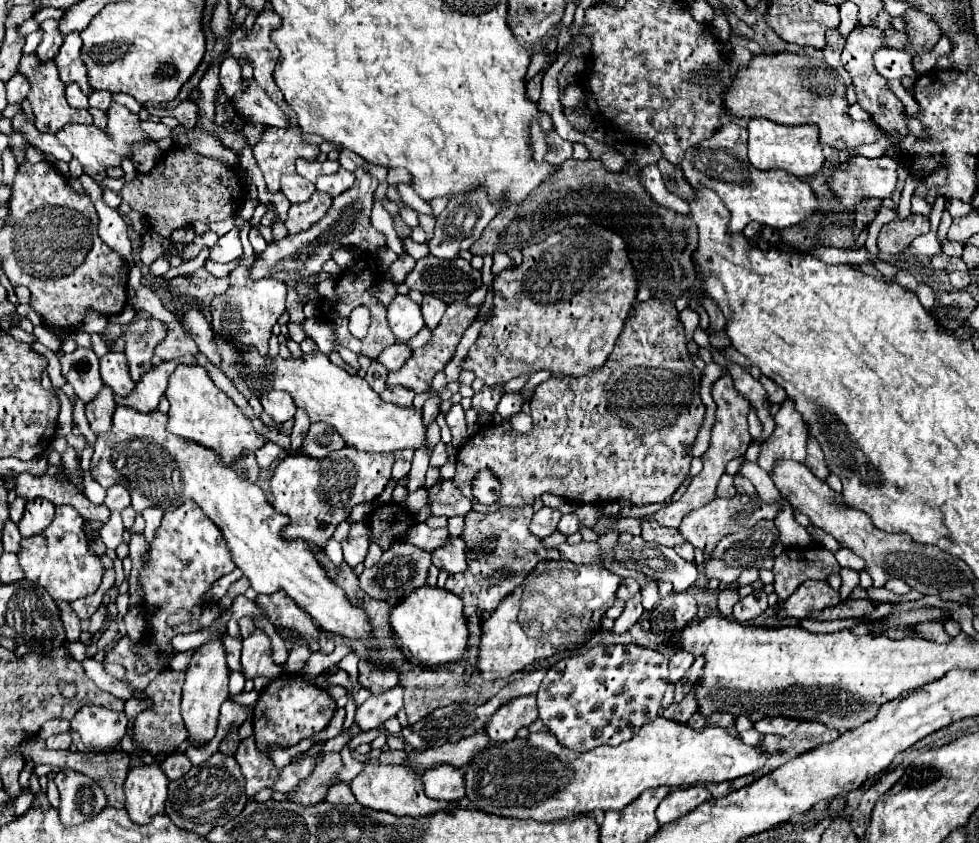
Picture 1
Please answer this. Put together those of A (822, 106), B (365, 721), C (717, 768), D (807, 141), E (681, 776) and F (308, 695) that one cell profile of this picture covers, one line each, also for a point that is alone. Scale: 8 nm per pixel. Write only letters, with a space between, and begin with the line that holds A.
A
B
C E
D
F

